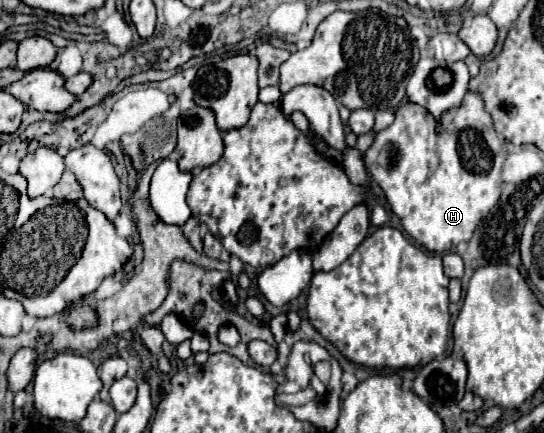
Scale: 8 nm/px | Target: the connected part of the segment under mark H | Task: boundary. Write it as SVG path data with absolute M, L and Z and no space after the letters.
M472 91L466 93L460 107L444 111L440 121L436 121L432 113L428 113L424 107L416 103L400 105L394 111L394 115L394 123L388 129L380 131L374 143L364 153L366 169L384 191L390 209L400 217L404 231L428 251L448 253L458 243L470 241L476 227L498 203L502 193L500 173L506 159L504 141L494 131L492 117L484 109L482 97Z

